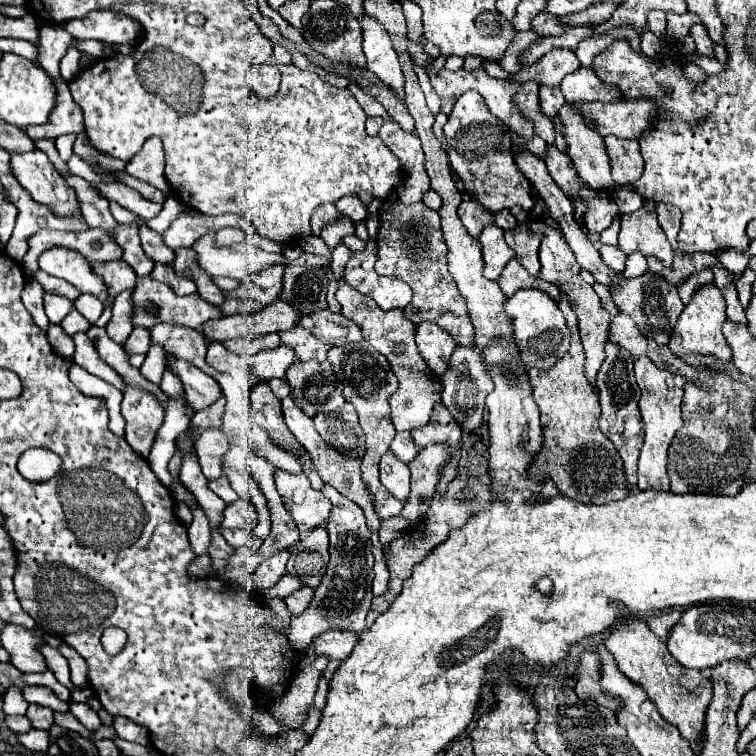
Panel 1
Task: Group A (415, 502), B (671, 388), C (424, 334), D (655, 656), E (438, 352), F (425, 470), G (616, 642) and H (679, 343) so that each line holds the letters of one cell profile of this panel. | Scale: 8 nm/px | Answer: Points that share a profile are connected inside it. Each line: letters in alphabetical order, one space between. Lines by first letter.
A F
B
C E
D G
H

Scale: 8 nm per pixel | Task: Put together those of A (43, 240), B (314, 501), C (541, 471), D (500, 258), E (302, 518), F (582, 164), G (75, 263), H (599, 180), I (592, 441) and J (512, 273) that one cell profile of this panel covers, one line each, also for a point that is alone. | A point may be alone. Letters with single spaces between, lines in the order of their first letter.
A
B E
C I
D
F H
G
J

